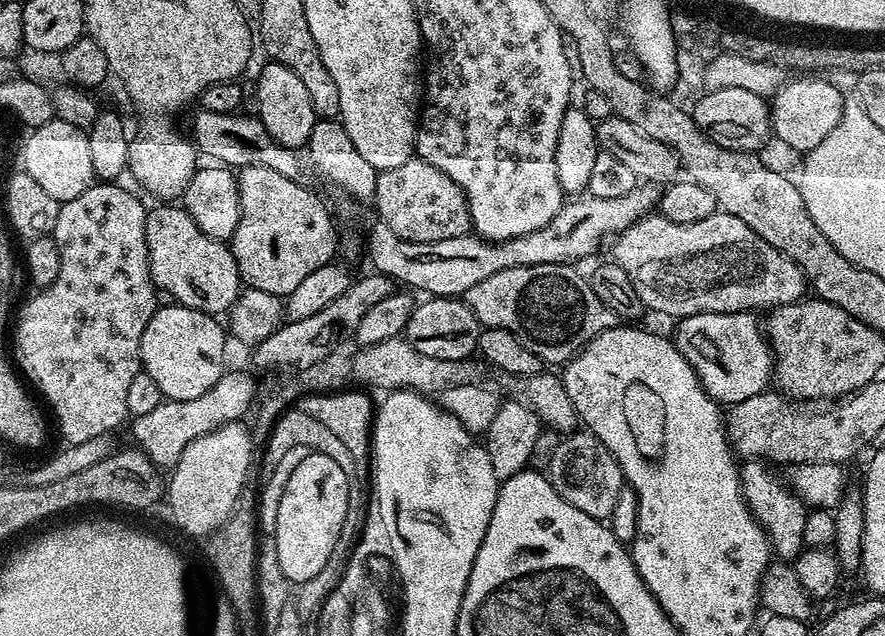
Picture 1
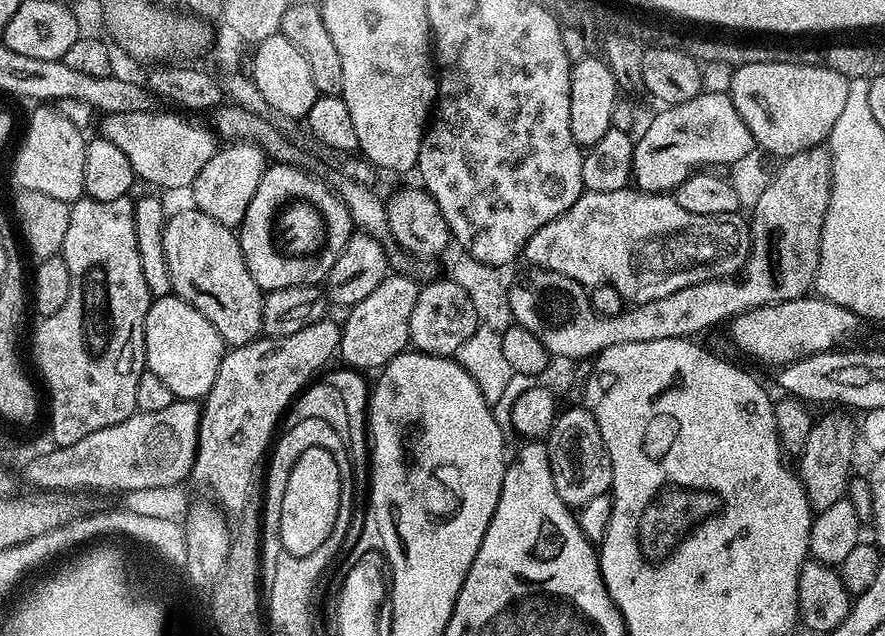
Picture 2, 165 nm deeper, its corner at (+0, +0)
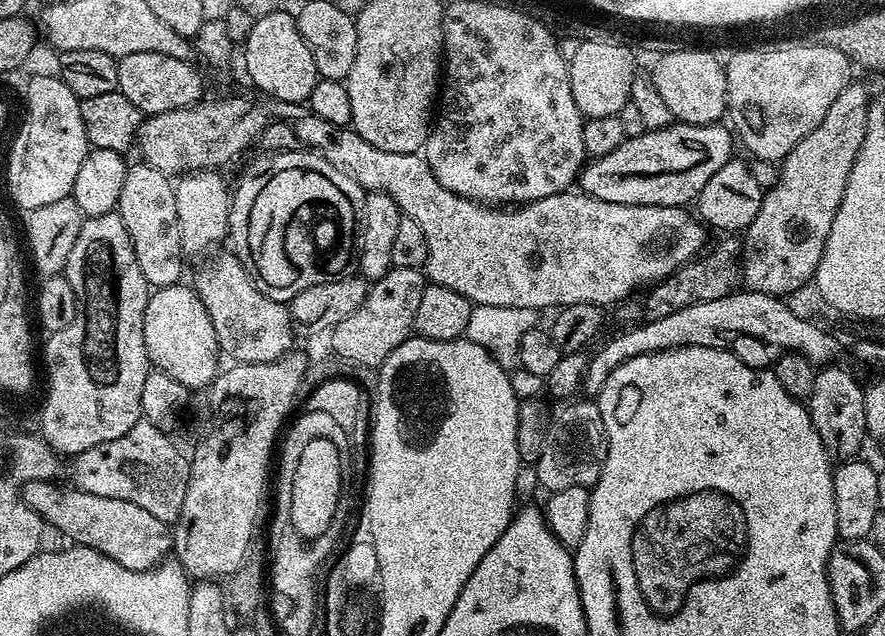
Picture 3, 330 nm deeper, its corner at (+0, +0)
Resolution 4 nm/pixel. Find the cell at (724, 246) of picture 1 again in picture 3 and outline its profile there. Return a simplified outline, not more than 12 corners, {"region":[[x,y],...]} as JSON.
{"region":[[310,110],[301,145],[426,234],[473,305],[616,304],[705,251],[684,206],[454,194]]}

